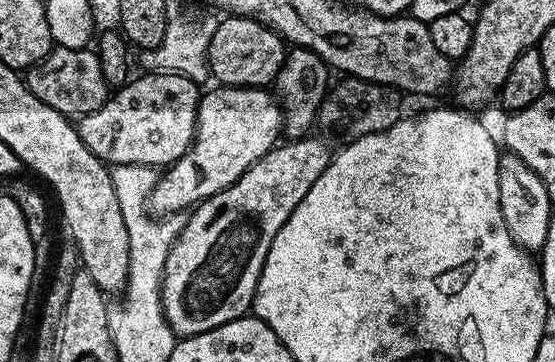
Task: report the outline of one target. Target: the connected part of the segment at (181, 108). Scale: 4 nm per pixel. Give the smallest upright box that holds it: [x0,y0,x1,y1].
[76,71,199,167]

